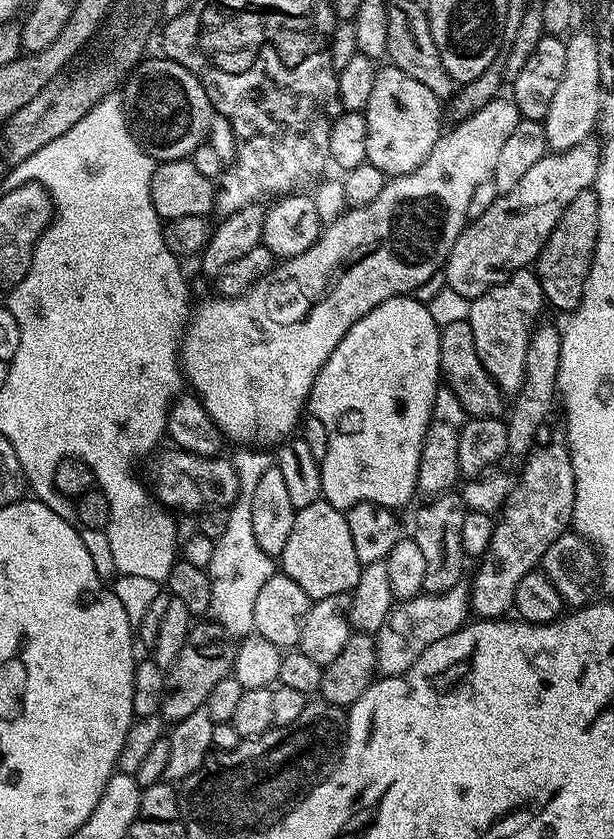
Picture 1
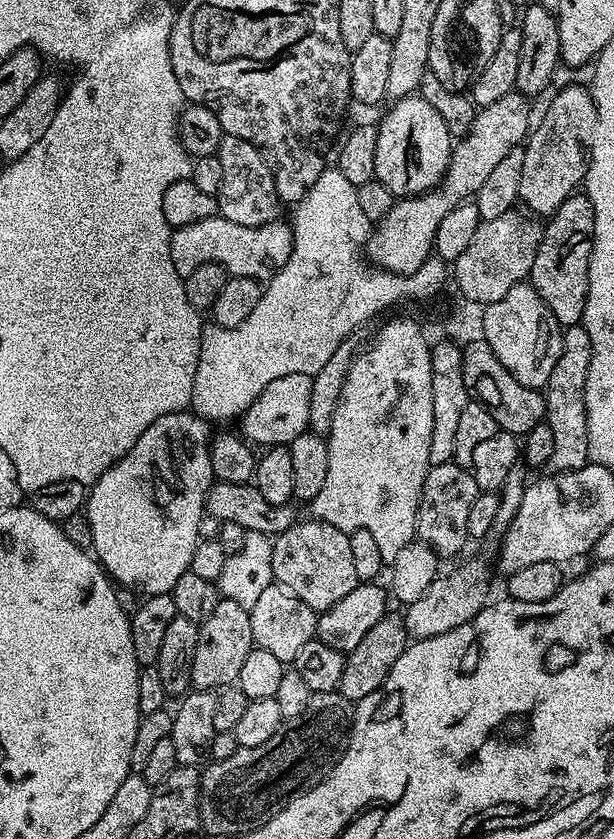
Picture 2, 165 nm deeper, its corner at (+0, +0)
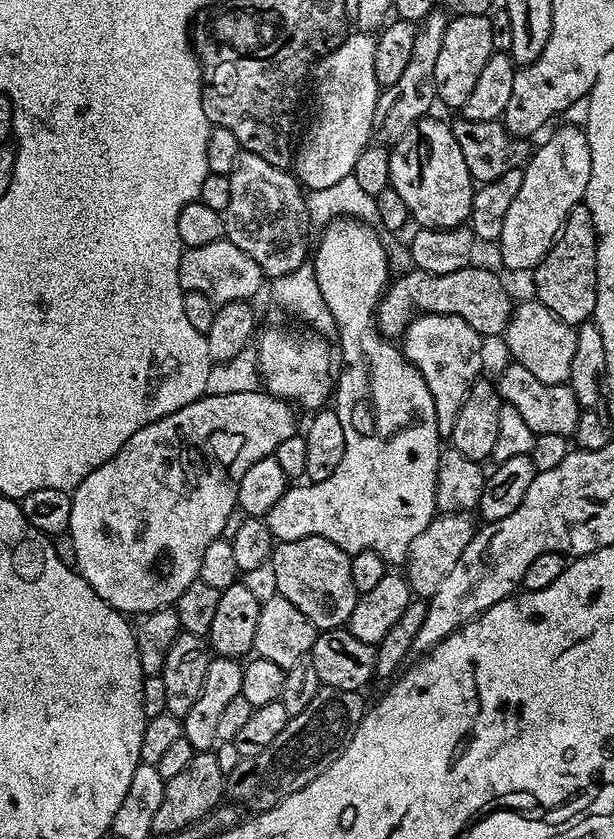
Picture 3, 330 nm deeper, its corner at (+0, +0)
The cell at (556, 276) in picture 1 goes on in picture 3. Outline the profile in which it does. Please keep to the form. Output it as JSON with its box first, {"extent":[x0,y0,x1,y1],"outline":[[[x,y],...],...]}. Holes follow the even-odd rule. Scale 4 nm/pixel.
{"extent":[531,202,596,326],"outline":[[[582,202],[568,211],[562,230],[557,232],[556,240],[550,246],[542,262],[536,265],[531,273],[532,284],[536,287],[535,299],[539,300],[546,310],[550,310],[562,322],[573,326],[589,323],[596,315],[596,227],[590,210]]]}

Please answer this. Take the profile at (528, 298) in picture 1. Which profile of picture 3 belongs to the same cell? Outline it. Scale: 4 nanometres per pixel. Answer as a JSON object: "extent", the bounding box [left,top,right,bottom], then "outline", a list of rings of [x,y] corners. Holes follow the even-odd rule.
{"extent":[502,298,576,384],"outline":[[[529,298],[515,305],[512,310],[510,322],[505,326],[502,337],[509,347],[511,359],[517,364],[526,366],[534,378],[538,378],[543,384],[565,383],[570,374],[570,366],[574,360],[574,346],[576,345],[576,333],[573,325],[562,322],[546,306],[542,306],[539,300]]]}

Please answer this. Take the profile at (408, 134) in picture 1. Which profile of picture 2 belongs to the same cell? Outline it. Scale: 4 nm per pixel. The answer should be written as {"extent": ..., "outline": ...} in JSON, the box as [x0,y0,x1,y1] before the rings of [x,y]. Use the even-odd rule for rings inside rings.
{"extent":[374,94,454,198],"outline":[[[418,94],[403,96],[391,107],[392,109],[385,114],[384,121],[379,121],[376,130],[378,134],[378,154],[374,154],[376,179],[382,181],[396,198],[420,196],[424,192],[431,192],[444,178],[444,171],[452,157],[454,137],[450,134],[446,122],[442,122],[442,114],[438,114],[438,110],[434,110],[434,106],[430,106],[430,102],[426,102]]]}

